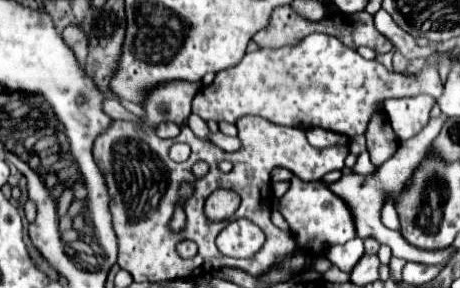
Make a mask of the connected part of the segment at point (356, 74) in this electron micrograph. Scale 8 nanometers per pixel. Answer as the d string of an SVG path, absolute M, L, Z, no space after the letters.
M311 33L295 45L285 45L279 49L257 49L255 53L247 53L239 65L225 69L215 75L215 81L209 87L201 87L193 99L193 113L203 121L227 121L235 123L245 115L259 115L275 125L297 127L303 131L321 127L333 133L341 133L353 137L357 133L365 133L371 115L377 109L379 101L389 97L413 97L429 93L431 97L441 97L443 81L439 77L439 69L435 63L427 63L419 73L403 75L389 72L377 59L367 61L355 49L345 47L337 37L329 37L325 33Z

